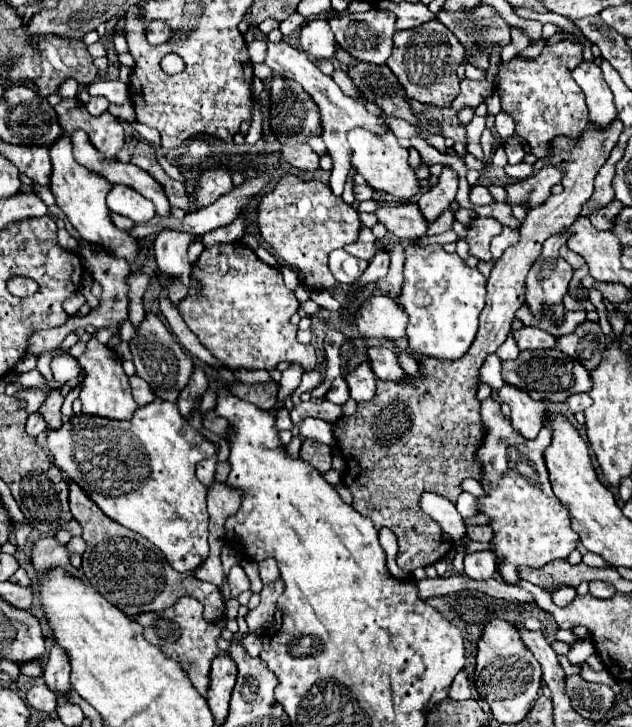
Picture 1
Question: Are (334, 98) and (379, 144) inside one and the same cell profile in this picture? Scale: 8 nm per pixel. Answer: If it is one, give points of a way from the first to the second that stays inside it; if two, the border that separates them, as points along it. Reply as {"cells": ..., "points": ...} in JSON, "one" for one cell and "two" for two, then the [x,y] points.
{"cells":"two","points":[[351,167],[351,146],[349,146],[347,134],[354,127],[368,128],[368,131],[373,131],[378,135],[386,134],[389,130],[391,130]]}

